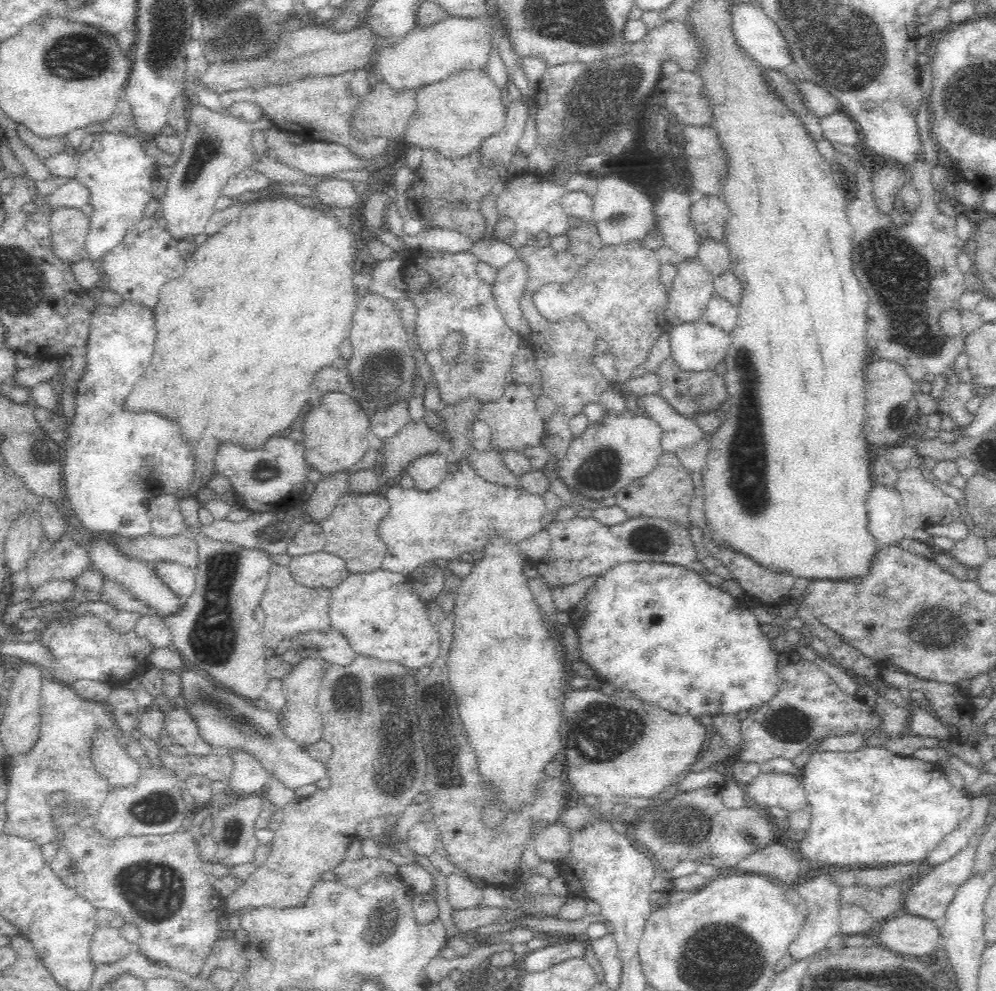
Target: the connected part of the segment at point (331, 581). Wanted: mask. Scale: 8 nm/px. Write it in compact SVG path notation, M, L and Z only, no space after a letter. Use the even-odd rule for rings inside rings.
M323 550L314 554L291 557L288 567L294 581L300 585L314 589L322 588L330 592L351 574L343 558Z

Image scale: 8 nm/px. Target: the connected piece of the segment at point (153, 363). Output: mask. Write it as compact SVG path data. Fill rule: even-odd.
M280 196L279 199L270 200L269 197L261 200L254 200L246 203L239 211L237 217L224 226L219 232L208 236L205 242L196 246L194 254L186 260L186 272L182 278L163 284L158 294L158 302L153 308L152 322L156 330L156 342L154 342L154 356L150 360L141 376L134 384L134 390L125 398L122 411L134 412L134 414L144 414L144 412L154 412L164 420L170 420L176 426L176 432L180 438L192 448L194 452L194 476L189 484L174 488L174 497L177 504L181 500L192 496L200 507L204 508L201 501L200 492L208 487L208 482L218 474L218 450L220 446L236 446L245 452L256 452L271 438L278 437L284 430L294 425L294 420L298 418L300 410L309 402L308 392L310 382L316 372L320 369L333 366L332 362L340 360L339 346L349 338L352 330L353 316L358 301L358 292L353 286L354 274L351 260L355 253L357 238L349 229L349 225L340 222L336 218L328 220L320 212L314 210L304 210L302 205Z

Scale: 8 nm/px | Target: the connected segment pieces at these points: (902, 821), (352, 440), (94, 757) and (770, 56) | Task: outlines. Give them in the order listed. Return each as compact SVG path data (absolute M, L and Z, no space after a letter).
M866 745L854 752L830 752L814 750L807 763L801 768L800 781L805 790L805 797L808 800L808 808L811 811L811 821L806 836L798 842L798 849L795 851L795 858L801 858L801 863L828 864L828 866L892 866L894 864L921 863L929 852L936 848L936 844L951 835L960 825L965 825L971 817L973 802L963 789L956 789L946 779L941 767L937 763L927 763L915 757L902 757L890 752L883 746Z
M324 392L318 398L318 404L305 414L301 431L304 433L302 444L305 459L316 467L322 475L347 470L356 465L359 459L373 447L369 432L369 418L362 412L361 405L355 403L346 393Z
M96 724L94 728L93 736L90 737L90 760L94 773L112 789L136 782L139 764L117 742L119 733L101 724Z
M737 4L733 8L733 18L734 35L736 35L738 44L752 58L755 58L757 63L765 70L771 69L784 74L786 68L794 62L793 50L786 37L782 35L782 31L778 29L778 24L774 23L773 18L770 18L762 9L756 9L756 7L749 4Z

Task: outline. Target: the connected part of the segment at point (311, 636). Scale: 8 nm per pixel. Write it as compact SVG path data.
M333 625L326 630L298 632L290 638L290 642L290 648L298 652L302 660L312 659L346 666L356 658L355 650L350 648L340 629Z

